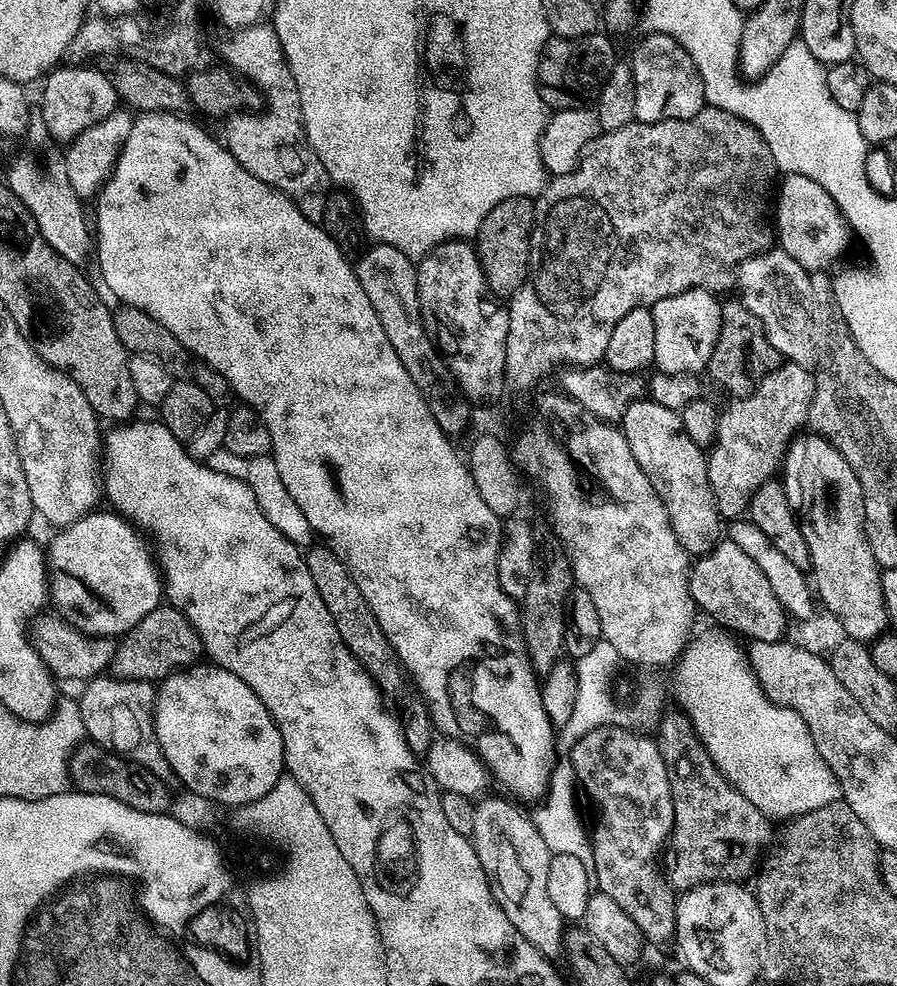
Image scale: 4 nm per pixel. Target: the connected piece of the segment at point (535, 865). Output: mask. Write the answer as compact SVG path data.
M504 796L478 800L470 839L500 909L528 942L554 960L563 953L566 921L555 909L547 889L552 853L533 819L526 818L515 806Z

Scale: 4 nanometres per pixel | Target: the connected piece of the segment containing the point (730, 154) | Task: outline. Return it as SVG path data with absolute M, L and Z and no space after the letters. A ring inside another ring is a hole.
M706 106L703 110L701 110L701 112L694 114L694 118L686 118L685 120L659 120L653 124L641 124L639 122L633 122L631 124L627 124L626 126L622 126L618 130L614 130L613 132L601 131L598 136L590 141L589 144L585 145L579 156L579 160L576 163L576 167L570 170L569 173L553 175L551 179L545 183L543 192L541 192L539 196L535 197L535 227L538 229L538 248L539 251L541 248L544 253L542 253L541 256L539 253L538 256L538 264L540 260L540 269L538 269L537 272L535 269L534 274L529 275L528 279L525 280L524 285L521 286L521 289L524 292L574 292L574 294L572 294L572 302L570 302L572 306L570 306L568 310L562 310L562 316L566 316L566 312L568 312L568 316L560 320L560 326L562 326L562 322L566 322L566 324L564 324L564 326L566 326L564 330L566 330L566 334L570 334L568 338L572 338L572 340L568 340L566 348L572 348L572 346L574 346L574 356L598 356L603 361L604 355L606 354L606 342L610 342L610 334L614 334L614 326L618 326L618 322L626 314L630 314L630 310L634 310L635 308L647 308L658 303L658 301L662 298L670 298L674 294L688 292L691 288L702 288L706 292L721 294L720 292L726 291L728 287L733 287L734 277L737 275L737 268L740 267L740 264L743 263L744 260L749 259L752 256L756 256L762 252L767 252L773 247L774 224L770 219L770 197L773 195L774 181L777 179L777 176L778 169L776 163L772 160L772 155L768 149L768 143L763 140L759 132L757 132L751 124L747 124L744 120L739 120L739 118L734 114L723 112L717 108L710 108Z

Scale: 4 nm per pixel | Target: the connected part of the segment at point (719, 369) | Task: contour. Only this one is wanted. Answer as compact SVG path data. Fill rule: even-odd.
M739 299L724 300L720 306L720 333L718 342L714 346L714 354L710 354L710 362L706 369L716 384L728 388L729 397L739 398L747 396L774 369L779 368L782 357L770 342L762 322L754 314L750 314L747 306Z

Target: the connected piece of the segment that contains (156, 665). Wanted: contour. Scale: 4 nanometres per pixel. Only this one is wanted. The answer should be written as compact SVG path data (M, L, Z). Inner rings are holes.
M164 602L159 608L150 610L150 614L146 614L146 618L138 622L138 626L124 633L117 643L110 672L118 680L163 682L172 673L179 672L182 668L192 667L201 656L200 636L192 629L191 622L177 608Z

